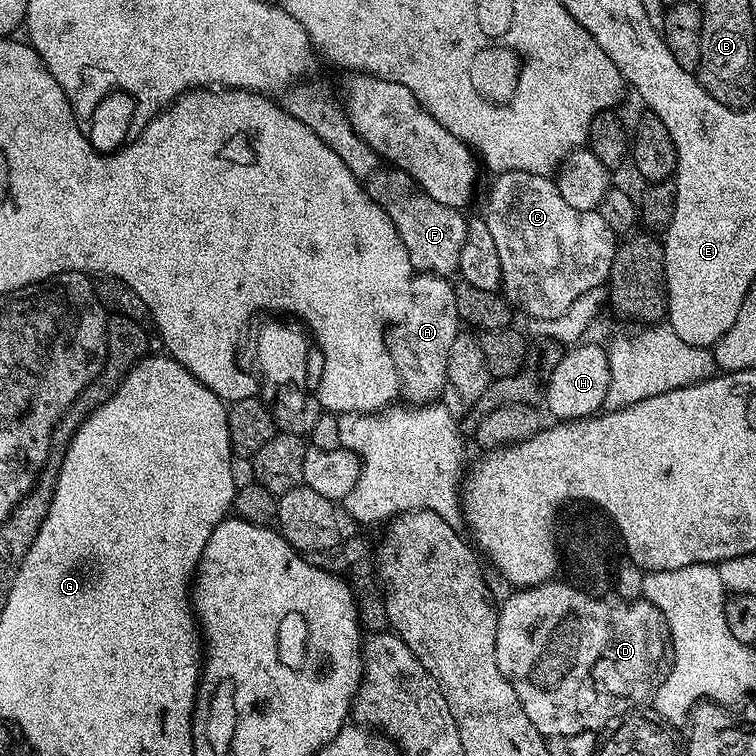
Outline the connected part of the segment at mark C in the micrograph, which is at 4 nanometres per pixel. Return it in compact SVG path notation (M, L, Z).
M501 172L493 180L496 181L493 182L492 189L488 192L488 212L485 211L483 217L490 230L490 235L494 237L494 246L498 249L498 262L502 262L503 295L508 303L515 306L519 311L521 308L522 311L529 312L527 315L533 320L558 318L558 314L566 314L566 310L570 310L570 306L574 302L578 302L578 298L582 298L582 294L586 294L586 290L594 290L607 281L610 266L614 262L614 254L616 253L617 233L610 230L606 218L602 218L599 211L583 212L582 210L574 210L574 206L569 206L566 203L566 198L562 198L562 194L558 194L555 179L529 172Z

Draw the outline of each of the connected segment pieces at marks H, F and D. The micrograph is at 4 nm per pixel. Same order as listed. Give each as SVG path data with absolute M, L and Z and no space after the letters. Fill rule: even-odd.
M590 341L569 347L549 378L544 406L557 421L588 419L604 405L610 382L609 356L602 344Z
M380 167L384 168L367 177L368 196L382 206L392 228L398 230L402 246L406 246L406 254L410 254L413 269L417 273L432 272L436 276L451 277L458 269L458 258L462 258L462 242L466 242L468 222L465 213L459 208L434 202L434 198L416 187L416 179L402 169Z
M556 578L549 580L546 584L540 584L536 588L522 588L511 594L513 596L506 597L504 604L502 600L498 608L496 661L498 662L498 670L502 670L502 674L510 682L510 686L514 686L514 690L518 694L518 702L522 702L522 710L526 710L526 718L530 718L530 722L534 722L534 730L538 730L541 736L551 738L553 736L573 736L583 732L599 733L600 728L606 727L605 729L607 729L617 718L639 709L636 707L647 696L649 699L655 693L658 677L661 675L660 663L663 660L665 663L670 652L670 637L666 618L662 618L662 610L658 610L658 606L654 606L643 598L631 602L623 598L599 600L601 598L599 595L582 590L573 590Z

